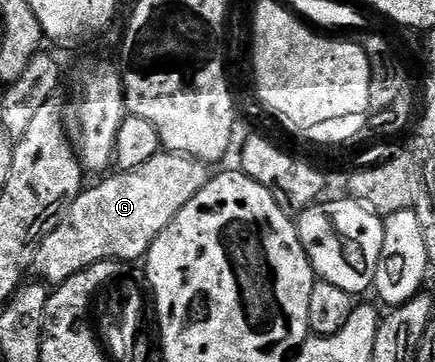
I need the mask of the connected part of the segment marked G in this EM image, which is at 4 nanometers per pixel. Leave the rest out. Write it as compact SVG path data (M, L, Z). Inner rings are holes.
M161 150L150 162L142 162L129 172L108 174L101 184L85 187L80 197L66 210L62 222L44 235L36 252L34 272L49 286L65 284L74 274L103 260L136 260L147 257L150 246L166 226L206 186L209 165L193 156Z

